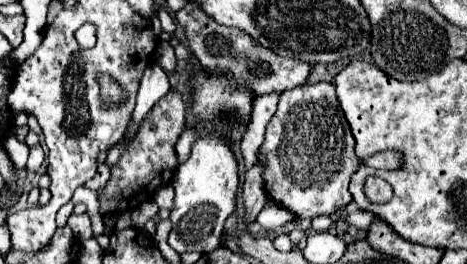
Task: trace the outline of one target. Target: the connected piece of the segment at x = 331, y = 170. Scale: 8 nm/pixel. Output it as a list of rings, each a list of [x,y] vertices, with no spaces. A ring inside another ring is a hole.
[[[316,83],[316,85],[302,85],[290,91],[280,93],[278,111],[270,119],[266,127],[266,139],[258,149],[262,157],[262,179],[266,195],[280,207],[286,207],[300,219],[312,219],[318,215],[332,215],[344,209],[352,195],[348,191],[350,177],[358,169],[358,157],[354,153],[354,139],[344,117],[344,111],[338,103],[334,83]]]

